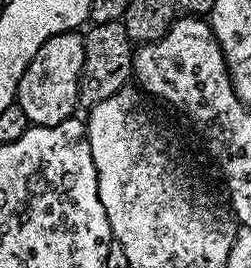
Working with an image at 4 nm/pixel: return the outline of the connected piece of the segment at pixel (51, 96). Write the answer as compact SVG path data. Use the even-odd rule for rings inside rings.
M64 31L50 37L30 61L22 81L18 81L16 104L26 113L29 124L53 127L77 114L80 103L80 74L84 68L84 37L76 31Z

